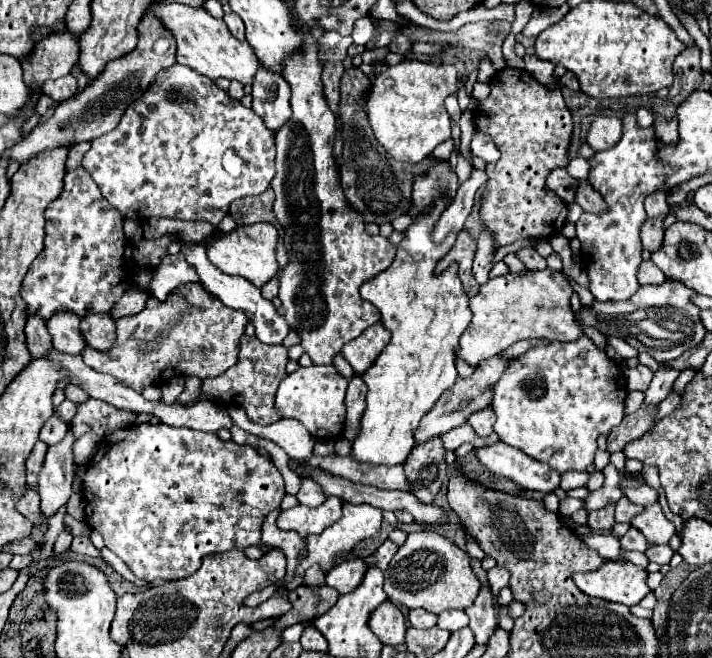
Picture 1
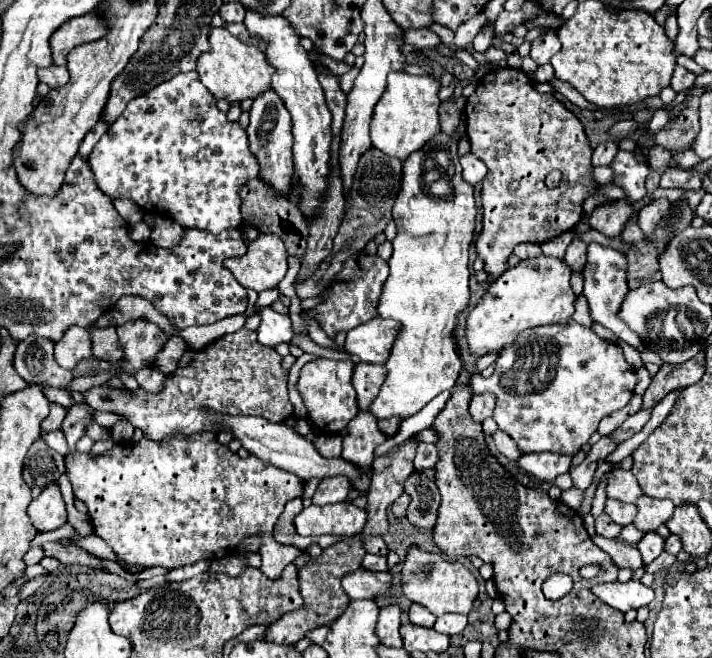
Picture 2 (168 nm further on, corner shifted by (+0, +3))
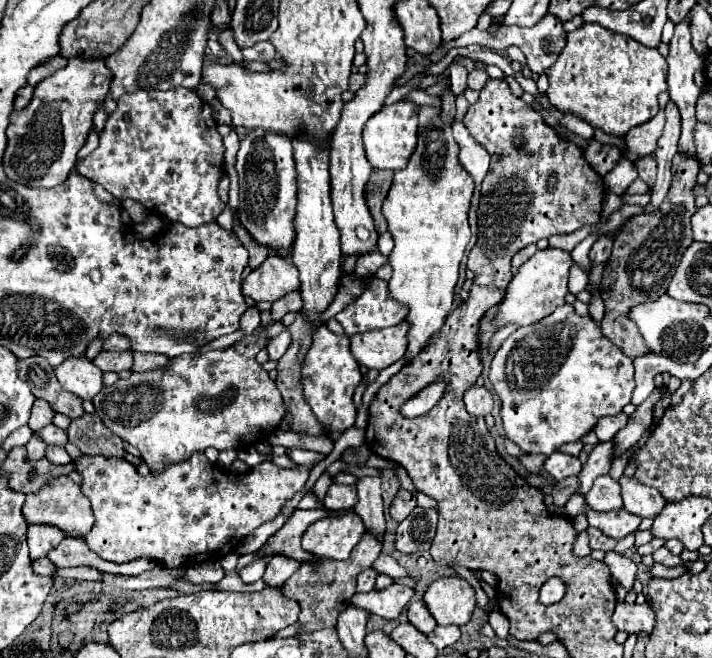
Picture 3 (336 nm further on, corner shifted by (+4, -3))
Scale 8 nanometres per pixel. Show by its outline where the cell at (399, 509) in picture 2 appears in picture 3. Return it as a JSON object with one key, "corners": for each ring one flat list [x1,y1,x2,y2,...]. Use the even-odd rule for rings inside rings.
{"corners":[[401,488,399,494,395,496,393,504,391,504,391,518,397,520,397,522,401,522,401,520,405,520,405,516,409,516,409,512,411,512,415,506,417,506,415,496,413,496,411,492,407,492,407,490]]}

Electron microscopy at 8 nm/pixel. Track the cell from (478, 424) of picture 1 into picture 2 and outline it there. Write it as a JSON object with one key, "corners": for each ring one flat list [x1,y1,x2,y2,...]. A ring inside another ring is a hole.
{"corners":[[489,392,475,394,471,398,471,404,469,404,469,412,471,412,475,422,483,422,485,418,491,418,493,416,493,408,495,408,495,396,489,394]]}

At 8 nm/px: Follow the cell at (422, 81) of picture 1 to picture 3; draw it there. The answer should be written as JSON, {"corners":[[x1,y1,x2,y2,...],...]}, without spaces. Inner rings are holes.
{"corners":[[399,100,391,106,383,106,377,114,373,114,363,130,363,142,367,160,373,168,389,168,399,170,405,168,409,156,417,146,417,104,409,100]]}

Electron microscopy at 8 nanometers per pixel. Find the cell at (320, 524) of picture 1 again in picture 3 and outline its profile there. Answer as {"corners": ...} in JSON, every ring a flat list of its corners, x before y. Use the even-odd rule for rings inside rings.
{"corners":[[349,510,347,514,337,516,337,518,323,518,323,520,313,522,303,534,303,550,309,550,313,556,321,556,321,558,345,560,349,558,349,552,353,550,353,546,361,540,363,532,365,532,365,526,363,526,361,516]]}

